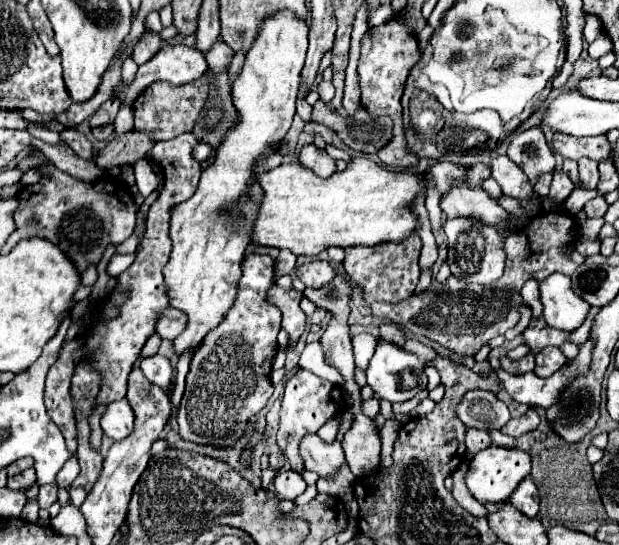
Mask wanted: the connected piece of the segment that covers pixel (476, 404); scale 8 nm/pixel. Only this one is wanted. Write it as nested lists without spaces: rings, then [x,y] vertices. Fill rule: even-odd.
[[[470,390],[458,406],[458,418],[468,428],[488,430],[502,428],[510,420],[506,402],[502,402],[494,392]]]

